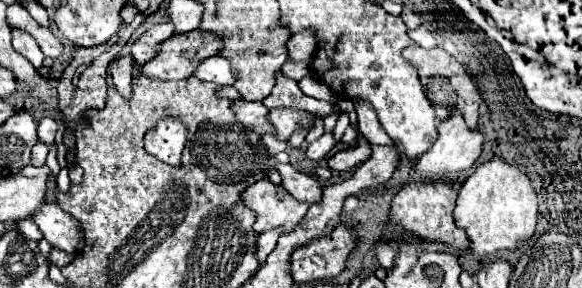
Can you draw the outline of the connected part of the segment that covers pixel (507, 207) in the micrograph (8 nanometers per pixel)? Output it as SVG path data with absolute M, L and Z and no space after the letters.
M500 158L478 166L474 174L466 178L454 208L454 222L458 228L466 230L472 254L480 260L500 252L514 252L526 244L534 234L536 216L538 200L530 178Z

